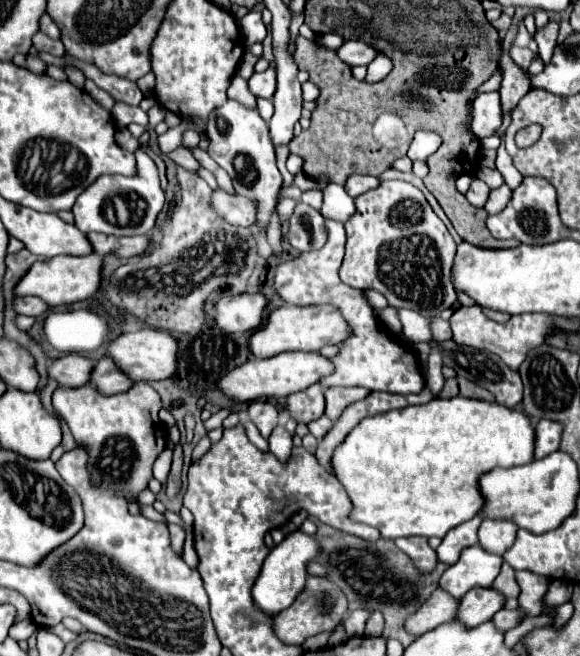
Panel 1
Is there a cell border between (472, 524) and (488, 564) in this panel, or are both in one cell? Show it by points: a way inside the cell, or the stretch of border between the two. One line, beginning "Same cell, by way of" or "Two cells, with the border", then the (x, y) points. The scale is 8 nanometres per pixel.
Two cells, with the border (447, 567), (454, 565), (459, 560), (461, 553), (465, 549), (467, 549), (467, 547), (474, 547), (479, 544)

